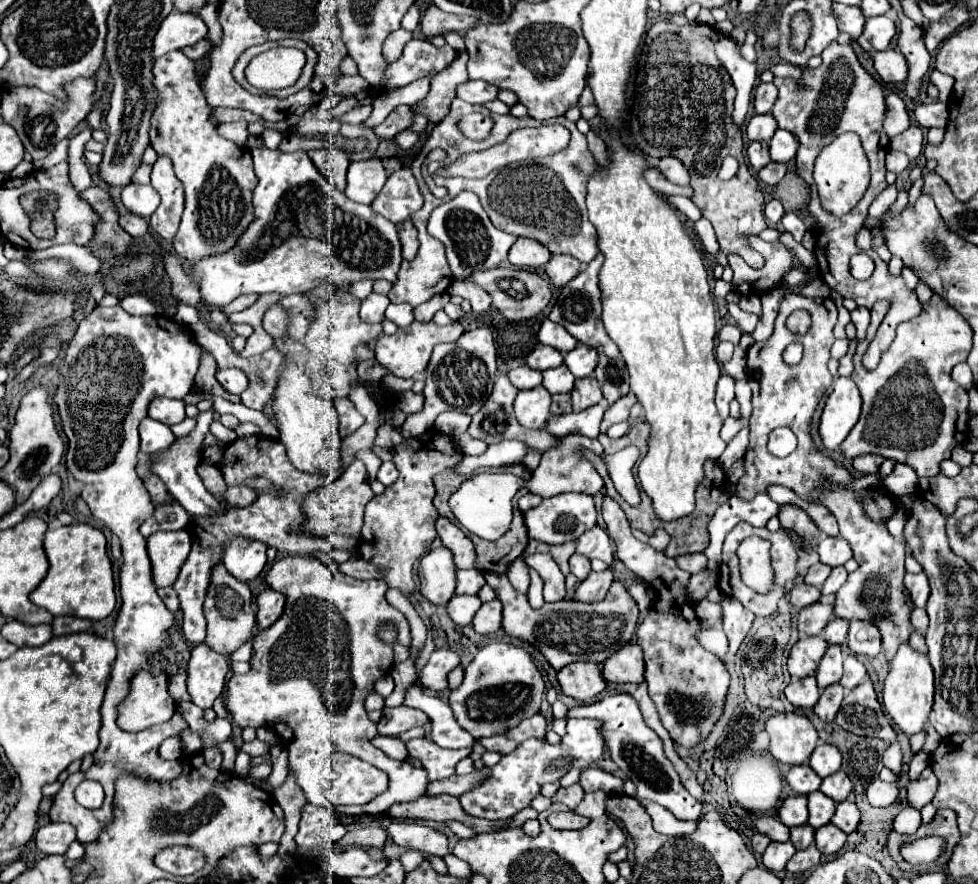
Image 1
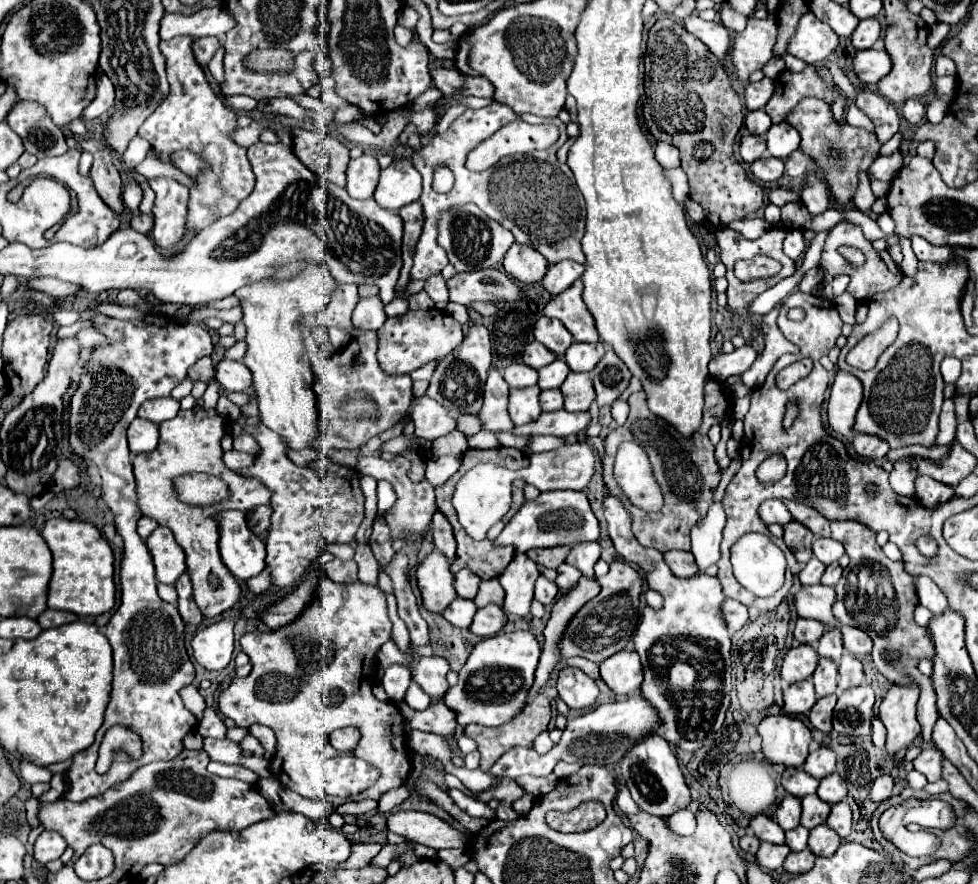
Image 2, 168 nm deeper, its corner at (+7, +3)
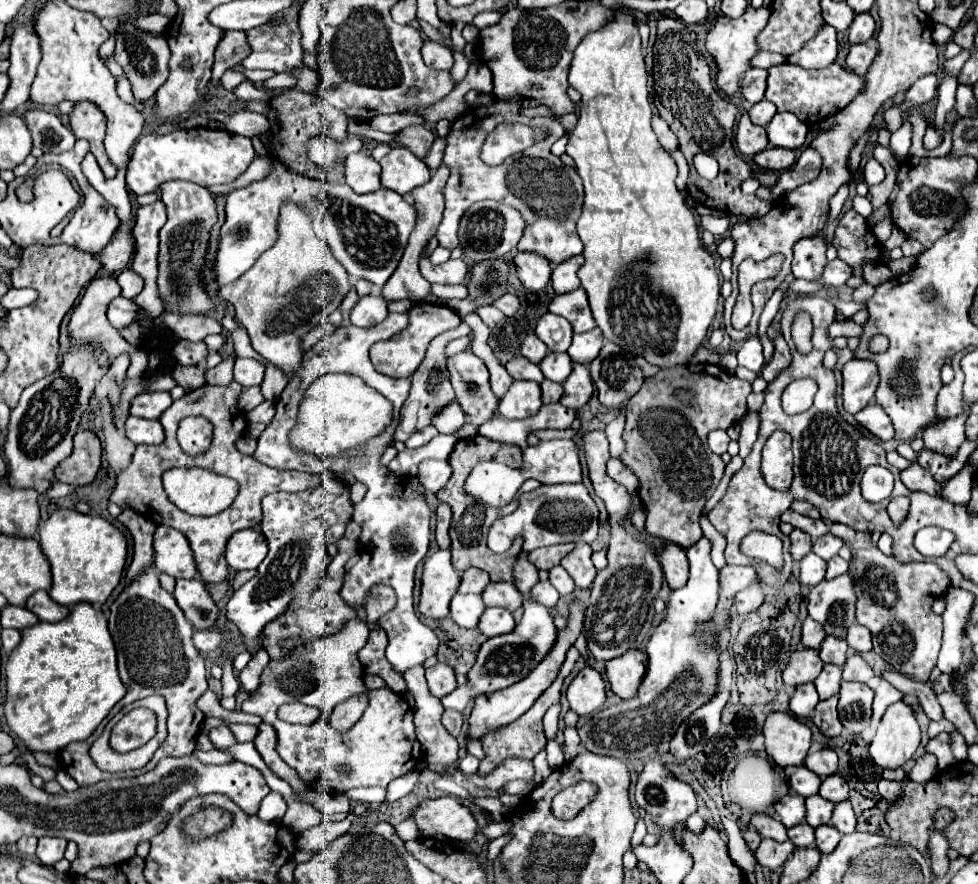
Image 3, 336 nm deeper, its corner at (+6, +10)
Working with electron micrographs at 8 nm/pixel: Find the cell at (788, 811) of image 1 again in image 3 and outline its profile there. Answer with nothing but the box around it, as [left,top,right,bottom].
[775,794,805,828]

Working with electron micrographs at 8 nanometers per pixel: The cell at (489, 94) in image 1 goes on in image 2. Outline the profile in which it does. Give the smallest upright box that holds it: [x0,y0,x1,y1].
[430,67,462,95]

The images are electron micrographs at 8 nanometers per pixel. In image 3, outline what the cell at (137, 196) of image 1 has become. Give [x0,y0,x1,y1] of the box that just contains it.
[127,128,255,196]

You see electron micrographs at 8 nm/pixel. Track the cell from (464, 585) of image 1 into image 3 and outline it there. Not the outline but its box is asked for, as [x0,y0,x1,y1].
[459,568,489,594]

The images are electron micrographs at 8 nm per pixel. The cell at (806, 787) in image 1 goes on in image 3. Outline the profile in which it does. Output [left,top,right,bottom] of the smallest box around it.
[785,766,821,796]

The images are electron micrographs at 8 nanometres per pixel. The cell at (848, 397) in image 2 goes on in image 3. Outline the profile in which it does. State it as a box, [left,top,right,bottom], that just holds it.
[843,360,879,414]

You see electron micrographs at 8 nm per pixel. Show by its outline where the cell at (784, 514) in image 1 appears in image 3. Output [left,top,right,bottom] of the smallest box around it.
[791,528,813,562]

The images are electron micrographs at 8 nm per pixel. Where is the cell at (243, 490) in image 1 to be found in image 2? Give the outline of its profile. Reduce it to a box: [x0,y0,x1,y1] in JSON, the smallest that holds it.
[132,407,272,617]

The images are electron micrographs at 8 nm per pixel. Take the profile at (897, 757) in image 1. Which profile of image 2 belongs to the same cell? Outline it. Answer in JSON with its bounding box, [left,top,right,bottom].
[872,715,886,749]

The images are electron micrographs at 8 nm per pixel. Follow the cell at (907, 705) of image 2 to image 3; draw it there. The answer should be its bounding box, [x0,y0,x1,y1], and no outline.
[869,700,921,768]

